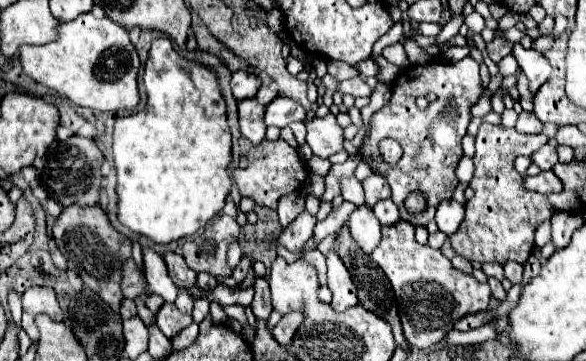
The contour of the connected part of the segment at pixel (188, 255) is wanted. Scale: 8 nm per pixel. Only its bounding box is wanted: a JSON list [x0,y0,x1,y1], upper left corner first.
[182,214,240,278]

